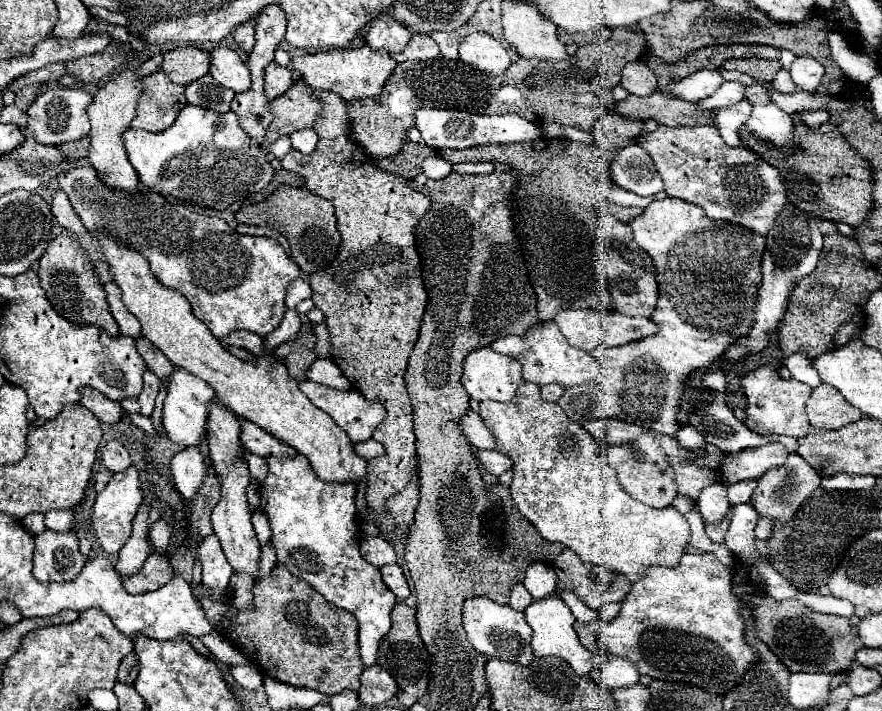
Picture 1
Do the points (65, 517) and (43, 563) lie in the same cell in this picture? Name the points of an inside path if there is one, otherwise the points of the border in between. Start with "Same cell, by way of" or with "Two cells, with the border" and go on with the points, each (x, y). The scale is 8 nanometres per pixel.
Two cells, with the border (46, 530), (55, 531), (56, 533), (65, 533), (66, 531), (71, 530)

